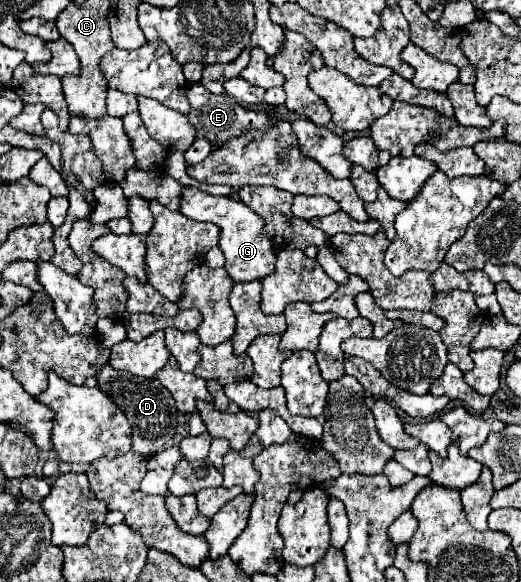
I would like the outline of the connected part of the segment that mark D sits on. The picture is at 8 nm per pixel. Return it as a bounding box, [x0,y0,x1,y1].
[97,366,177,458]

